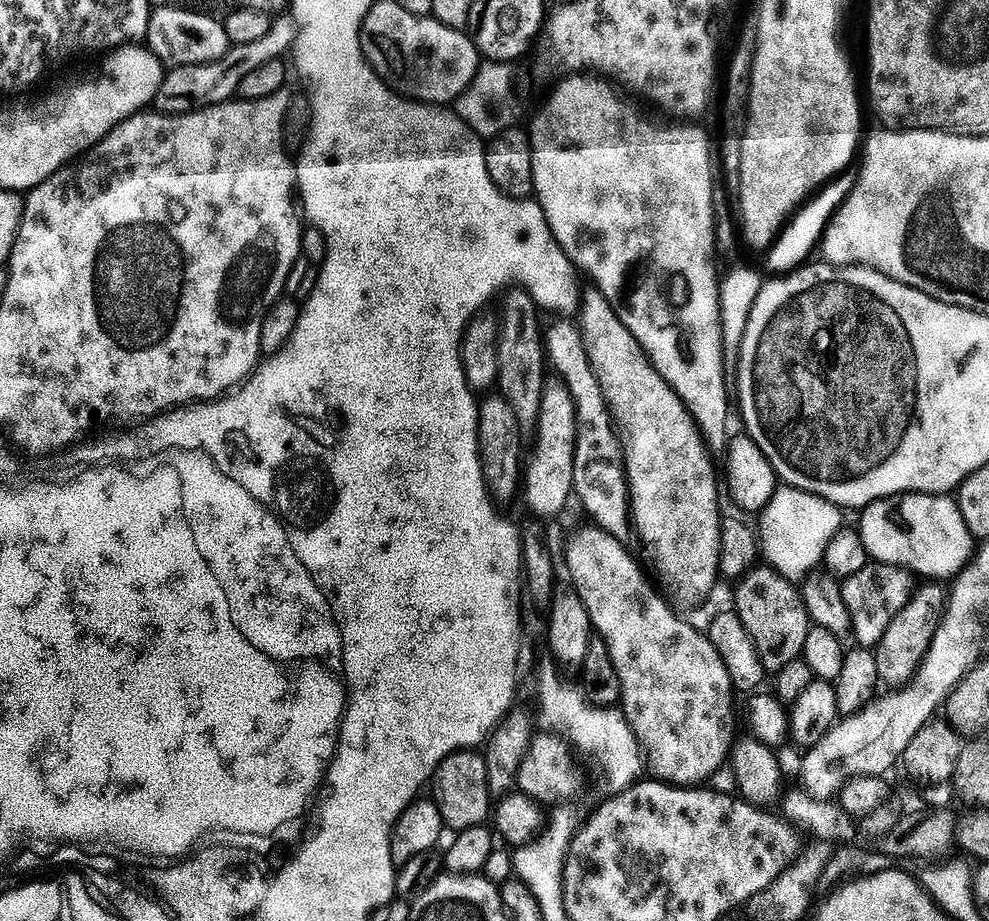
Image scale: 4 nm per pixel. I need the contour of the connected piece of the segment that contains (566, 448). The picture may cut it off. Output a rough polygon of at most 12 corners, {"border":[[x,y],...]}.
{"border":[[544,391],[521,495],[540,518],[571,501],[576,408]]}

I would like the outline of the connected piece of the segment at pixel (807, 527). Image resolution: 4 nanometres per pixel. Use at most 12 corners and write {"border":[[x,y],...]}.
{"border":[[781,487],[759,517],[767,565],[793,582],[845,531],[836,504]]}

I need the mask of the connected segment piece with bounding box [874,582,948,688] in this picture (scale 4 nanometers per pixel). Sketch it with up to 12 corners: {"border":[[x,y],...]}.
{"border":[[926,582],[875,648],[881,683],[912,679],[944,619],[947,593]]}

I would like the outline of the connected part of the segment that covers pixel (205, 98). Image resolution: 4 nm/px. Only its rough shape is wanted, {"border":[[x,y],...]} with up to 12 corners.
{"border":[[295,16],[229,47],[218,62],[173,68],[157,112],[187,116],[229,103],[244,78],[295,49]]}

